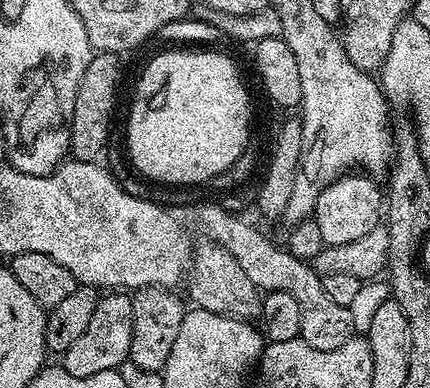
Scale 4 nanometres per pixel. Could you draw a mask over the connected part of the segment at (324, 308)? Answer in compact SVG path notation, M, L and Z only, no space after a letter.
M267 232L260 236L254 247L250 247L250 271L253 281L261 290L286 291L286 295L294 295L298 307L302 311L302 331L300 337L310 347L318 347L318 351L330 351L342 347L342 343L354 336L352 320L347 305L334 303L330 295L326 295L324 278L317 273L309 262L290 255L287 248L272 245L272 237Z

